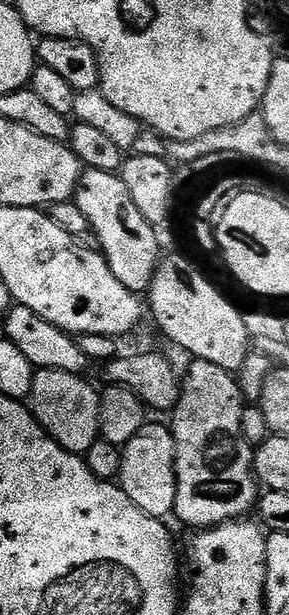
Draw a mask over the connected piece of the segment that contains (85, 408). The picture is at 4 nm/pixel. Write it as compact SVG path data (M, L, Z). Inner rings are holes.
M64 370L35 371L32 390L28 397L28 407L34 419L42 425L45 435L52 437L64 450L84 454L100 438L102 423L100 422L99 389L94 389L88 381L76 372Z

